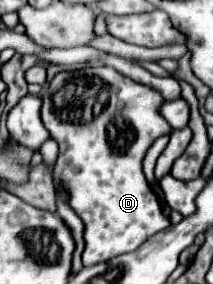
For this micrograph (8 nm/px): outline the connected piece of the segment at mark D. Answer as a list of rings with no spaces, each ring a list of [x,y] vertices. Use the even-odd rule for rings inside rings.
[[[98,65],[58,73],[50,81],[50,89],[42,93],[42,99],[42,121],[50,131],[50,137],[54,137],[60,145],[54,183],[64,183],[70,193],[72,209],[86,225],[86,251],[82,253],[82,265],[92,267],[116,255],[132,253],[148,237],[166,229],[170,225],[170,219],[160,211],[160,201],[142,173],[142,159],[146,157],[150,145],[160,135],[172,131],[168,121],[160,115],[160,107],[164,105],[162,93],[148,85],[132,81],[114,67]]]

